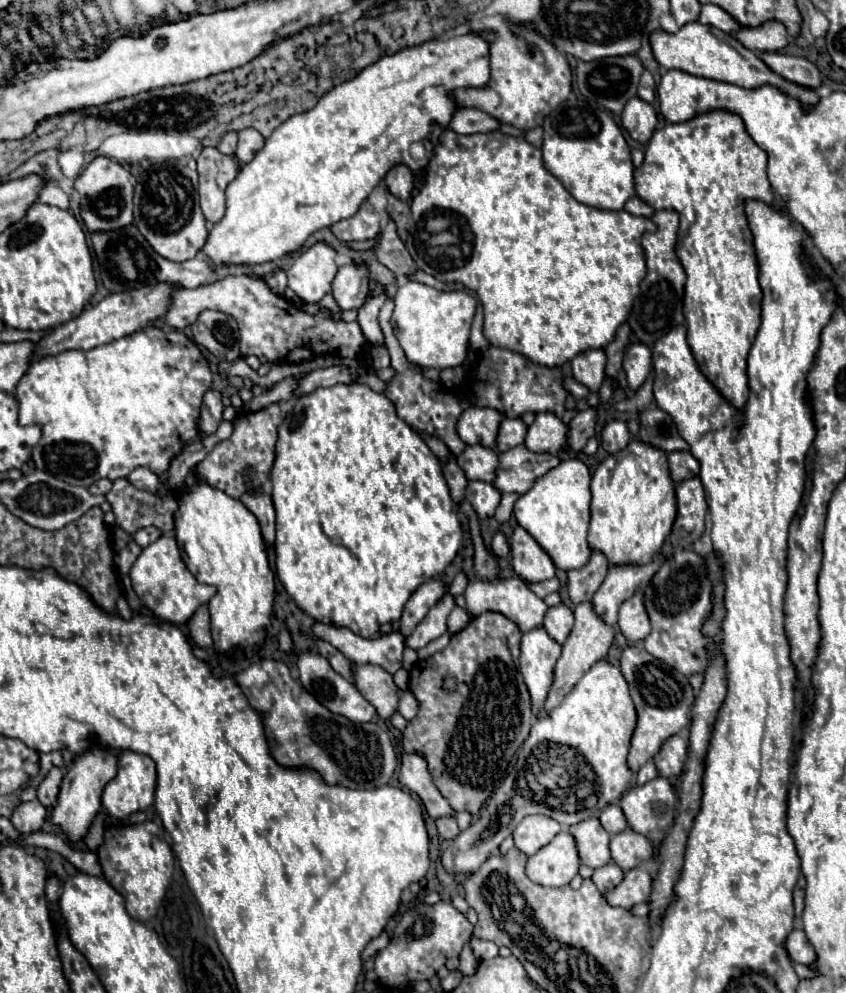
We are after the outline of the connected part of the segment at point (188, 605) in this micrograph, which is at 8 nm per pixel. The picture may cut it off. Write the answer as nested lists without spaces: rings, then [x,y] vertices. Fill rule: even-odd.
[[[162,535],[146,549],[142,549],[142,553],[130,569],[130,579],[134,593],[142,599],[142,603],[156,617],[170,621],[174,625],[186,623],[194,615],[194,611],[214,595],[214,587],[198,583],[196,577],[186,569],[174,535]]]

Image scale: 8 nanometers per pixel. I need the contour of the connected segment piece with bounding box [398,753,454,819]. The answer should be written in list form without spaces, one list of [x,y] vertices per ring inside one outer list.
[[[404,753],[402,755],[402,767],[400,767],[398,779],[404,787],[414,791],[422,799],[422,803],[432,819],[454,813],[452,807],[448,805],[448,801],[440,795],[438,787],[434,785],[430,771],[428,771],[428,763],[420,753]]]

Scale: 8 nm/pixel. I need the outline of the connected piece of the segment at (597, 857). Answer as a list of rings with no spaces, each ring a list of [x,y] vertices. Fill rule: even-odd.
[[[596,817],[584,819],[572,825],[568,831],[576,841],[576,849],[584,865],[598,869],[612,861],[610,851],[608,851],[610,835],[604,831],[604,827],[600,827],[600,821]]]

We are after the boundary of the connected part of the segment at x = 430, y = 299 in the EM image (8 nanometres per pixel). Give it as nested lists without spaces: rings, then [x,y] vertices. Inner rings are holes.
[[[406,281],[398,287],[394,297],[392,329],[410,363],[420,367],[446,369],[462,365],[470,337],[470,323],[474,317],[476,299],[464,291],[438,291],[418,281]]]

